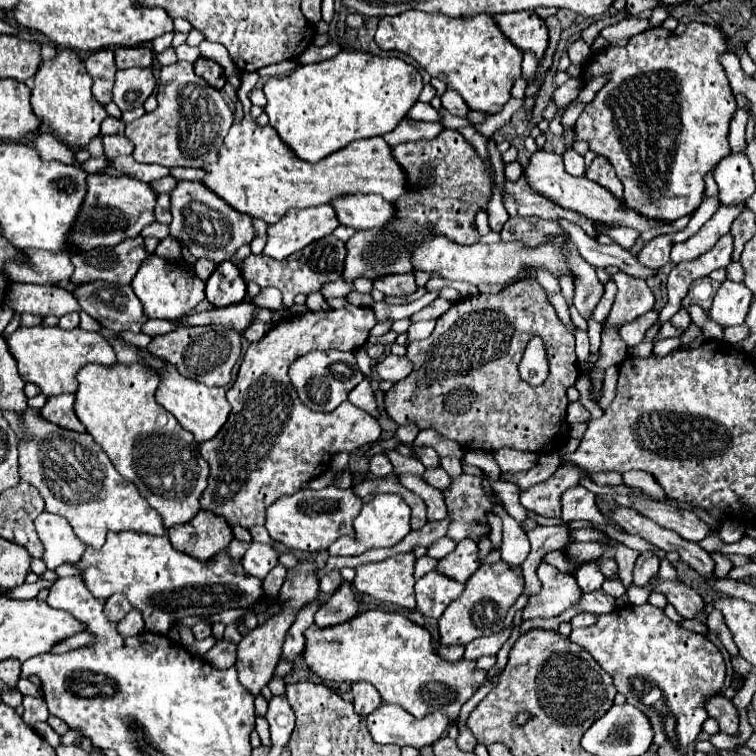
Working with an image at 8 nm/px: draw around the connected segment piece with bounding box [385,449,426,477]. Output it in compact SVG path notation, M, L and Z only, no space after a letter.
M395 449L386 450L385 455L390 459L396 475L399 475L400 473L411 473L421 477L426 470L421 462L414 458L403 456Z

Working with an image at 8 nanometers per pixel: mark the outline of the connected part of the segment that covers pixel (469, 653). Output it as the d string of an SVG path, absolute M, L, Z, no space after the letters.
M513 624L499 633L487 637L480 637L465 646L464 658L476 660L484 655L496 655L508 640L513 630Z

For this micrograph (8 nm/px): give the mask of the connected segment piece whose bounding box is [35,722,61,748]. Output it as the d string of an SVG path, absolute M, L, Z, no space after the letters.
M38 722L35 725L35 731L38 731L38 734L42 738L46 738L47 742L49 742L53 748L56 748L61 744L61 737L47 724L47 722Z

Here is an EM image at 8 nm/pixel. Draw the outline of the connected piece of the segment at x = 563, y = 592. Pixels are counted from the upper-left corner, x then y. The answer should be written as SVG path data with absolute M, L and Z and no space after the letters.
M539 562L537 576L541 580L541 590L527 600L523 608L523 620L551 618L551 614L561 614L567 608L575 606L583 596L583 590L577 586L575 576L563 574L547 562Z

